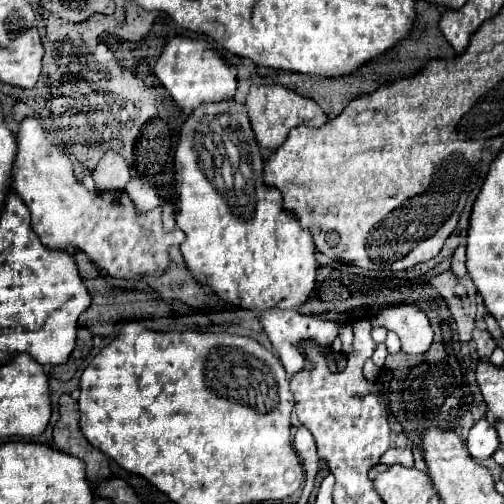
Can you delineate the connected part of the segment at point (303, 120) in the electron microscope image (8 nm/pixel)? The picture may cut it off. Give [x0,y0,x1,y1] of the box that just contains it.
[246,84,328,150]

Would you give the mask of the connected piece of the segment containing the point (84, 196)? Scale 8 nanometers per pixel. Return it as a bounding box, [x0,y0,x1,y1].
[10,118,174,278]

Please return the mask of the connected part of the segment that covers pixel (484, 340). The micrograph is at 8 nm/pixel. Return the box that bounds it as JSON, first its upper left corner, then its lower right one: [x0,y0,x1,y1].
[472,328,496,360]

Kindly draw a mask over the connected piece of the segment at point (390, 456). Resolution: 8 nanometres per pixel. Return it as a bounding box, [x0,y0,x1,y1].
[382,448,414,466]

